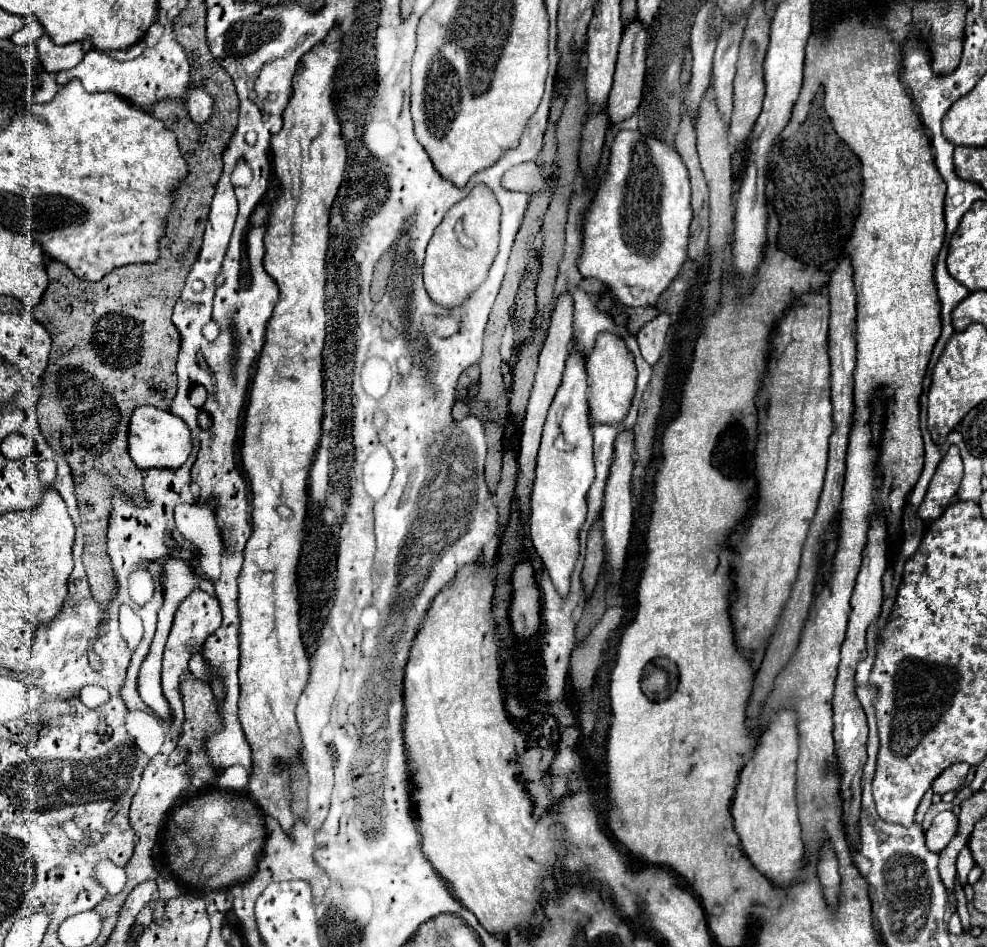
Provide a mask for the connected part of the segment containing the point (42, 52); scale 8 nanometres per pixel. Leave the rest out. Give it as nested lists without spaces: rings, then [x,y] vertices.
[[[43,35],[37,41],[37,49],[39,49],[39,59],[41,59],[43,67],[49,69],[49,73],[73,69],[81,61],[81,57],[85,55],[81,43],[55,45],[49,35]]]

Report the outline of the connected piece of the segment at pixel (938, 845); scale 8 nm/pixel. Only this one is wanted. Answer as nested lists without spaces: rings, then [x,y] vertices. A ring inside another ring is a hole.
[[[943,811],[933,819],[933,825],[927,829],[927,847],[935,853],[943,851],[947,843],[953,839],[957,833],[957,817],[951,811]]]

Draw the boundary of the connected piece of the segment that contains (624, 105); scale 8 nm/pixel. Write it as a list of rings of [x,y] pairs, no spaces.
[[[633,19],[627,23],[627,27],[623,29],[623,37],[621,37],[621,47],[619,47],[619,59],[617,59],[617,67],[615,67],[615,79],[613,79],[613,89],[609,93],[609,101],[607,101],[607,113],[609,113],[609,121],[617,123],[623,121],[627,117],[631,117],[641,101],[641,89],[643,89],[643,77],[645,77],[645,47],[647,47],[647,31],[641,25],[639,19]]]

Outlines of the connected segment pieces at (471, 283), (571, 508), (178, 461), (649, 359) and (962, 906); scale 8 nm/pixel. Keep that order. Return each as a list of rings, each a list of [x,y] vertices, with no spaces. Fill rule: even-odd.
[[[485,185],[473,187],[473,191],[455,203],[441,225],[435,229],[429,245],[427,245],[427,255],[423,263],[423,281],[427,293],[433,297],[437,305],[443,307],[453,307],[461,305],[487,277],[489,267],[497,255],[497,243],[499,243],[499,217],[501,217],[501,207],[495,199],[493,193],[489,193]],[[463,221],[471,221],[475,225],[475,239],[473,245],[461,243],[461,237],[457,233],[457,225],[463,225]]]
[[[571,347],[571,353],[565,363],[563,383],[557,389],[557,395],[551,403],[547,423],[543,429],[543,439],[541,439],[541,447],[539,447],[539,455],[537,455],[537,467],[535,467],[535,483],[533,483],[533,491],[531,491],[531,519],[529,519],[533,545],[539,553],[539,557],[543,559],[553,585],[557,587],[557,591],[561,595],[569,593],[569,579],[571,579],[571,573],[573,573],[573,567],[575,567],[575,561],[579,555],[579,537],[577,535],[579,535],[579,529],[585,523],[585,515],[587,515],[585,495],[595,479],[593,431],[589,425],[589,403],[587,403],[587,373],[585,373],[583,359],[575,351],[577,349]]]
[[[151,405],[137,407],[129,427],[129,455],[139,469],[179,469],[191,453],[191,431],[183,419]]]
[[[661,313],[653,321],[649,321],[639,331],[639,347],[643,359],[651,366],[657,363],[666,345],[666,336],[669,329],[669,317]]]
[[[956,875],[955,877],[955,893],[957,895],[957,912],[959,914],[963,929],[967,929],[970,927],[970,915],[967,909],[967,899],[963,888],[959,882],[959,877]]]

